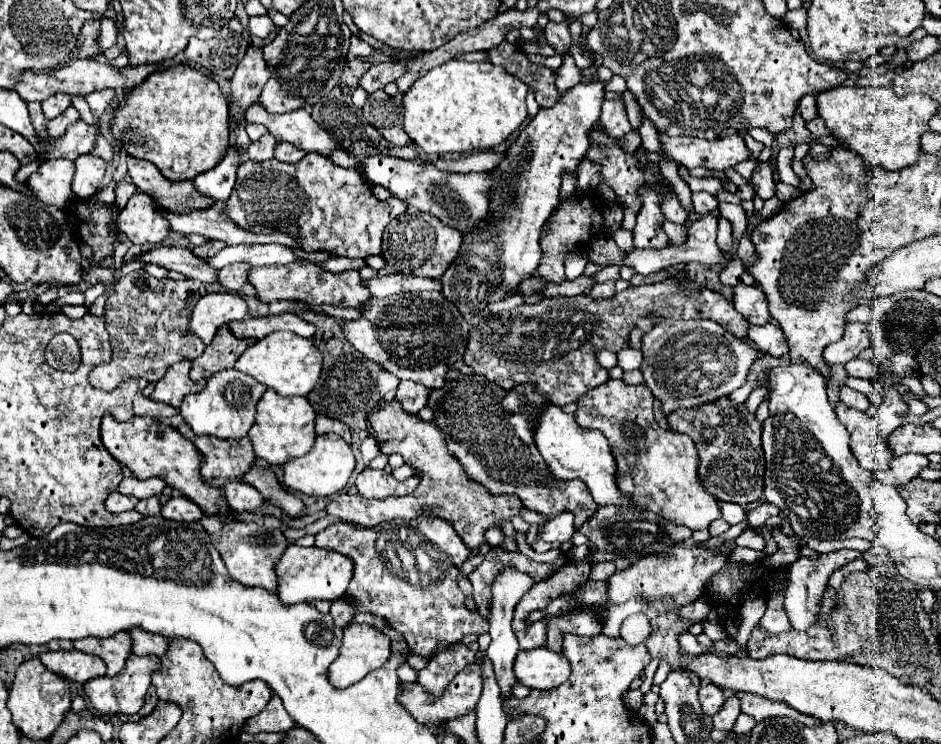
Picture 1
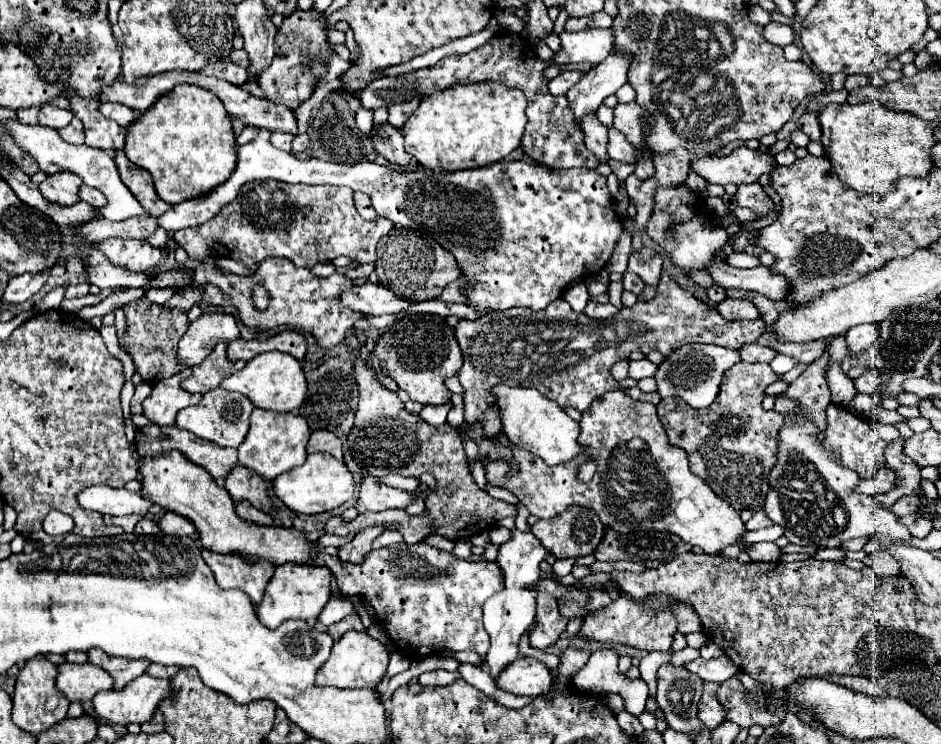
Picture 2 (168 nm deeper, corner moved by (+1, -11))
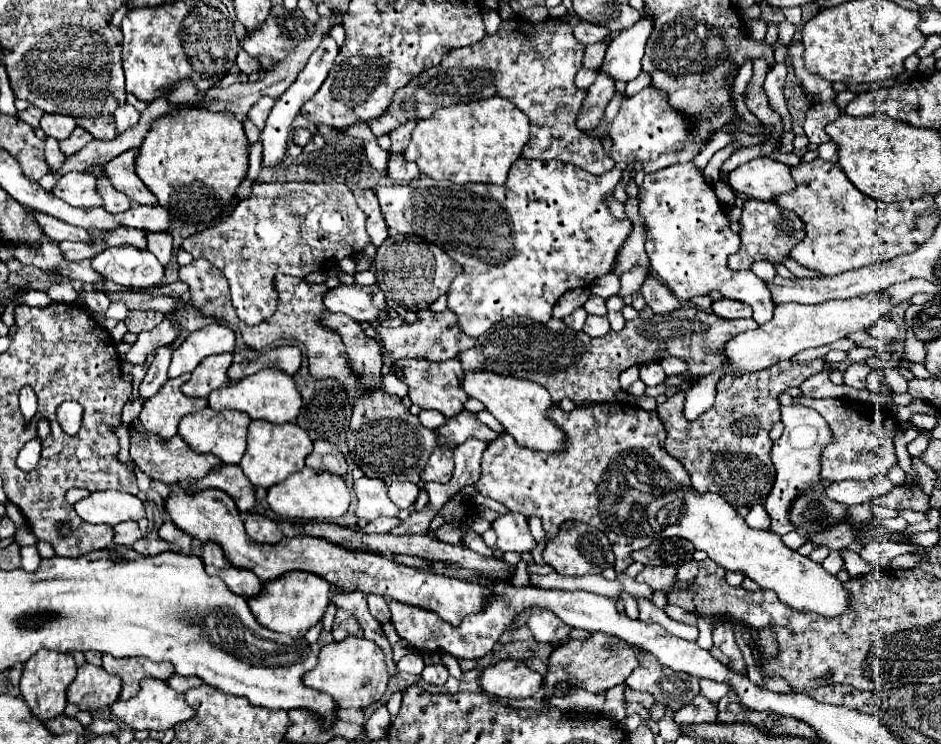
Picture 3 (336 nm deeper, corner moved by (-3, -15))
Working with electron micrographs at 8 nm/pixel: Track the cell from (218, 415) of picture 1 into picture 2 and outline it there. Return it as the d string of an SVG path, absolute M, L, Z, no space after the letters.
M217 387L209 393L205 393L201 403L187 407L185 411L179 411L177 427L187 429L193 435L197 435L199 439L213 441L221 447L239 447L249 431L249 417L251 417L253 409L255 409L255 405L251 403L251 399L247 399L247 395L239 395L237 391L227 391L227 389Z

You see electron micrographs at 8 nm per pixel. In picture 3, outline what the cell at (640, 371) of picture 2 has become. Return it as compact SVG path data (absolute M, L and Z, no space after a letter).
M650 362L639 367L639 378L646 386L655 387L655 385L661 385L665 381L665 377L667 375L663 373L660 363Z

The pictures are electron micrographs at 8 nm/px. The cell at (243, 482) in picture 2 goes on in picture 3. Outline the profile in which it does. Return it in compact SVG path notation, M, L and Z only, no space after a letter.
M239 465L217 467L213 471L209 471L203 479L189 481L185 491L197 493L197 491L203 491L203 489L209 489L209 487L225 491L235 501L235 505L241 513L247 513L255 503L255 489L253 489L253 485L249 483L249 479L245 477L245 473L241 471Z

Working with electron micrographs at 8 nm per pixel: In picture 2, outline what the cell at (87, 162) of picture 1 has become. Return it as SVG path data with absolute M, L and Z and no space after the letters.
M81 185L79 187L79 199L93 205L93 207L103 207L105 205L105 195L93 187L87 187L87 185Z

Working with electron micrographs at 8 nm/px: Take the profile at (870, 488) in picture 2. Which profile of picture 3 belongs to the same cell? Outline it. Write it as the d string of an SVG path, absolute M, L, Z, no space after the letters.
M875 475L871 481L855 481L855 479L845 479L831 483L825 493L829 499L851 507L857 503L867 503L869 499L877 495L885 495L893 489L893 483L885 475Z

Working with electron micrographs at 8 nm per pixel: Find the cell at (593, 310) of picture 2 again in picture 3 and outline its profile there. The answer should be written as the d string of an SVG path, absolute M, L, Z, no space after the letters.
M589 315L585 325L583 325L583 331L589 335L589 337L603 337L609 333L609 321L607 317L597 317L597 315Z

